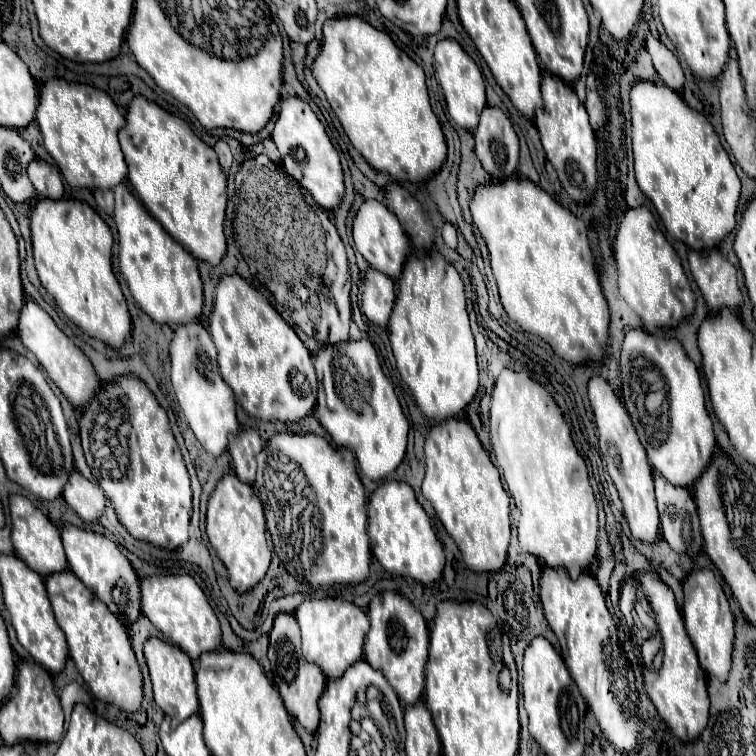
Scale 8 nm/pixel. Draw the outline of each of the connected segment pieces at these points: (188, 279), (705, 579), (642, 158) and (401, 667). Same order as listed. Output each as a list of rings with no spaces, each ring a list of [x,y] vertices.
[[[128,183],[114,187],[114,195],[114,221],[120,239],[120,273],[124,275],[140,309],[156,323],[166,323],[170,327],[198,319],[202,311],[202,281],[196,259],[176,243],[160,223],[156,223],[156,219],[152,219]]]
[[[694,569],[684,581],[684,595],[686,597],[684,597],[682,615],[692,645],[698,651],[700,665],[706,673],[718,677],[720,681],[726,681],[730,671],[730,655],[732,655],[732,641],[734,641],[734,617],[728,599],[724,595],[724,589],[710,569]]]
[[[636,81],[630,89],[630,105],[632,105],[630,113],[632,113],[634,171],[638,187],[654,203],[666,231],[674,239],[684,241],[692,249],[716,247],[736,225],[734,215],[740,199],[740,179],[714,127],[702,113],[688,107],[680,93],[676,93],[664,83]]]
[[[386,591],[370,601],[368,619],[370,631],[364,641],[366,661],[386,675],[400,703],[412,705],[420,701],[424,693],[424,667],[428,659],[428,625],[422,613],[404,595]]]

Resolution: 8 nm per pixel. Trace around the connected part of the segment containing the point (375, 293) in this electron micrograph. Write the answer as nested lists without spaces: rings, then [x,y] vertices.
[[[368,269],[362,283],[362,311],[374,325],[386,327],[394,305],[394,281],[376,269]]]

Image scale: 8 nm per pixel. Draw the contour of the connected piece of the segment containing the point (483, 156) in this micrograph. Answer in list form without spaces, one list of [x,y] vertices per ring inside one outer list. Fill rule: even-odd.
[[[486,107],[482,111],[474,139],[476,155],[492,179],[506,179],[516,175],[520,139],[512,127],[510,117],[500,107]]]

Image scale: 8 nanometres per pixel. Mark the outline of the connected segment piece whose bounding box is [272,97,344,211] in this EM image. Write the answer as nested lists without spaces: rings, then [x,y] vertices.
[[[300,97],[282,99],[278,121],[272,131],[272,141],[276,143],[282,155],[282,167],[286,169],[286,173],[292,175],[304,189],[308,189],[316,203],[320,203],[320,207],[324,207],[326,211],[336,209],[344,199],[344,177],[340,157],[308,101]]]

